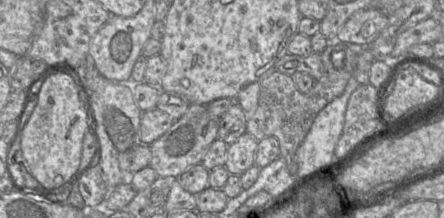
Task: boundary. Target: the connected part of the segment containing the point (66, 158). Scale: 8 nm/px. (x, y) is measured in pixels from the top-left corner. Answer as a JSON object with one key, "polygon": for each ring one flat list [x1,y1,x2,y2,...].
{"polygon":[[63,73,48,77,41,85,37,104,21,132,21,151,26,165,43,189,27,193,52,202,65,202,81,163,83,138,90,114,89,96,80,97,72,78]]}

